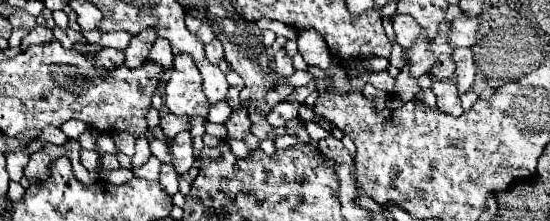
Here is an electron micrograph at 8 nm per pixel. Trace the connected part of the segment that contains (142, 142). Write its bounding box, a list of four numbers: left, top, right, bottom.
[132,138,150,168]

